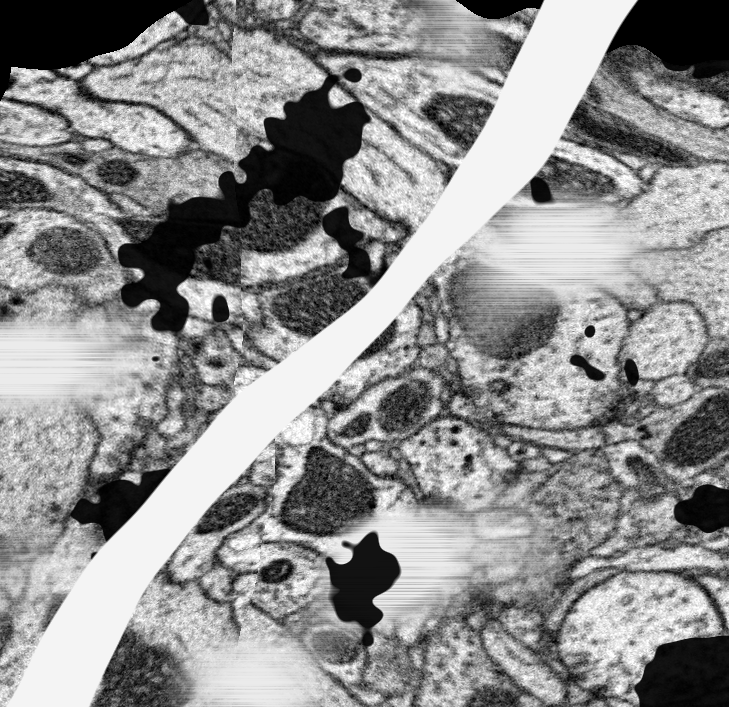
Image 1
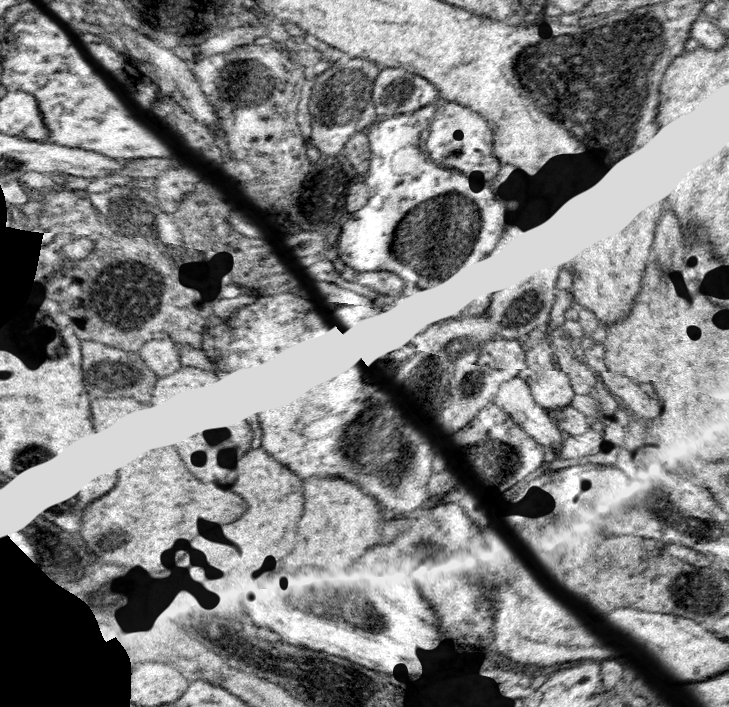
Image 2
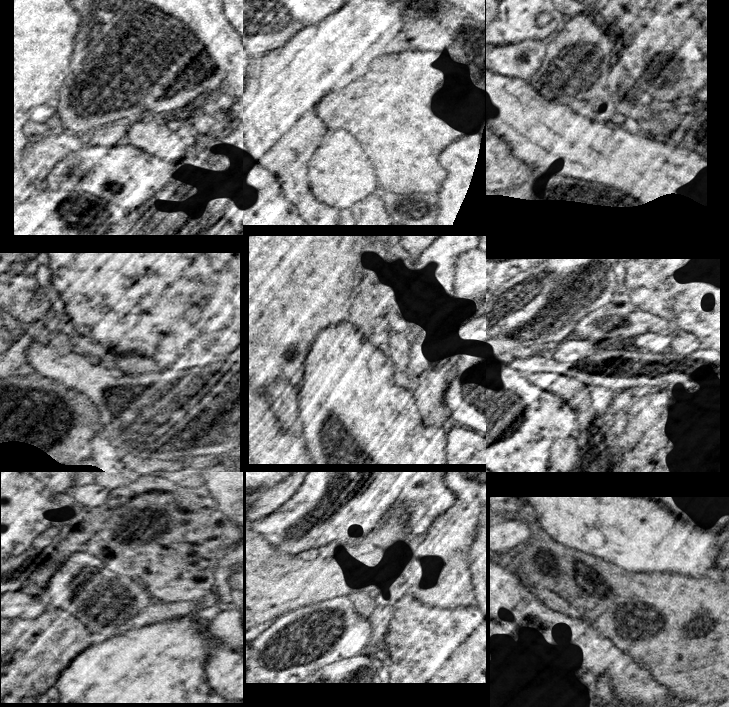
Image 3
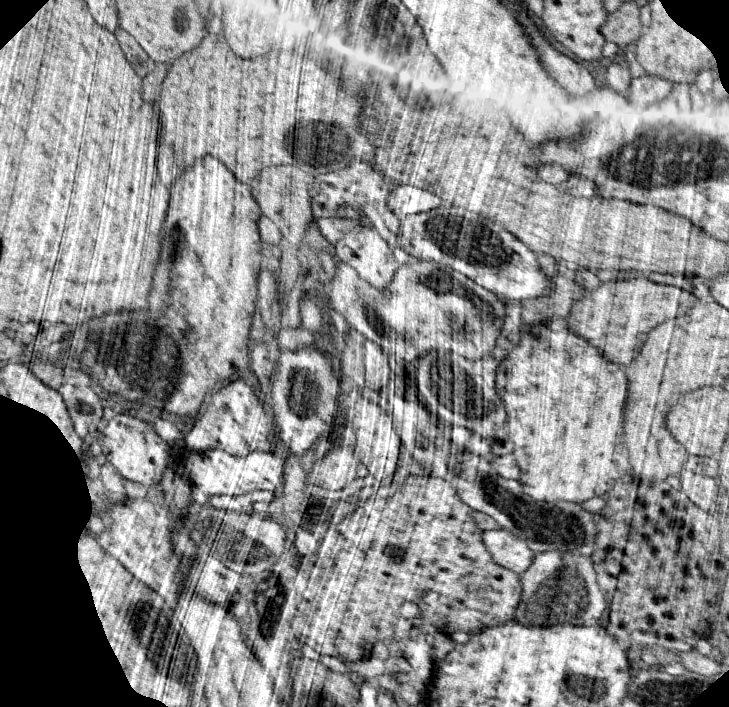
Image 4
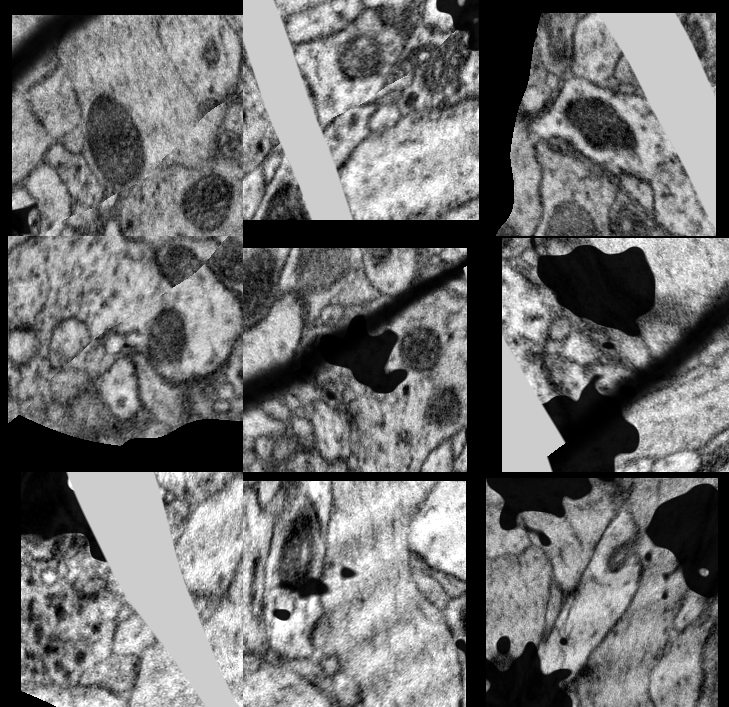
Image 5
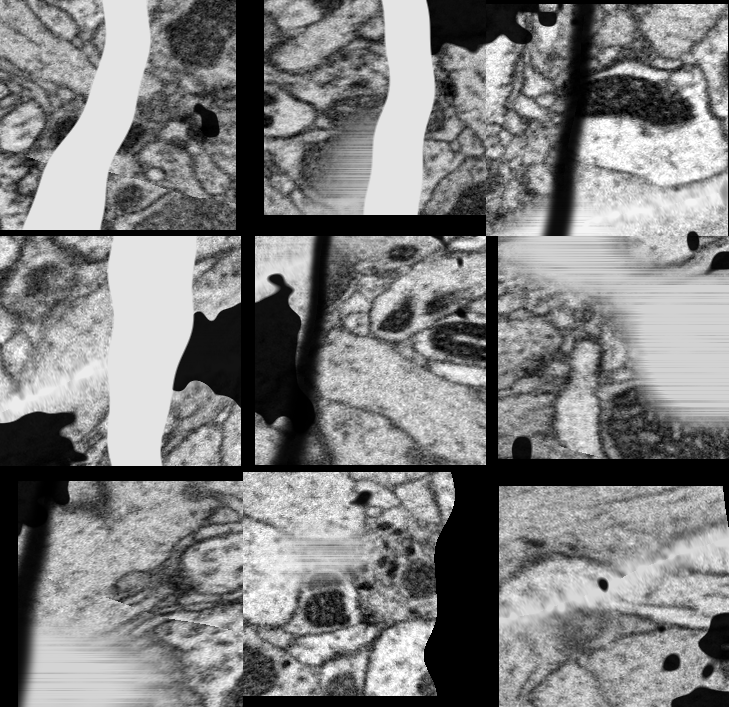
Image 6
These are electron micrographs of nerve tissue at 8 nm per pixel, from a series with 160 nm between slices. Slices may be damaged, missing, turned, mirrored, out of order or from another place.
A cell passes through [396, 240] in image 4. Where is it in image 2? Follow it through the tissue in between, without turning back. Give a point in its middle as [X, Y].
[575, 445]

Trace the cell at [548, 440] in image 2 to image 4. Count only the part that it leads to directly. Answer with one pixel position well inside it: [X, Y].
[365, 251]

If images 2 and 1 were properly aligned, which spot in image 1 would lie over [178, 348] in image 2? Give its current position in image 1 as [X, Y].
[671, 393]

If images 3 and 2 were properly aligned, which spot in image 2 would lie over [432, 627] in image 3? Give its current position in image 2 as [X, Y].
[356, 434]

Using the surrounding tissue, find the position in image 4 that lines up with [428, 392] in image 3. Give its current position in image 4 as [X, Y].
[256, 315]

